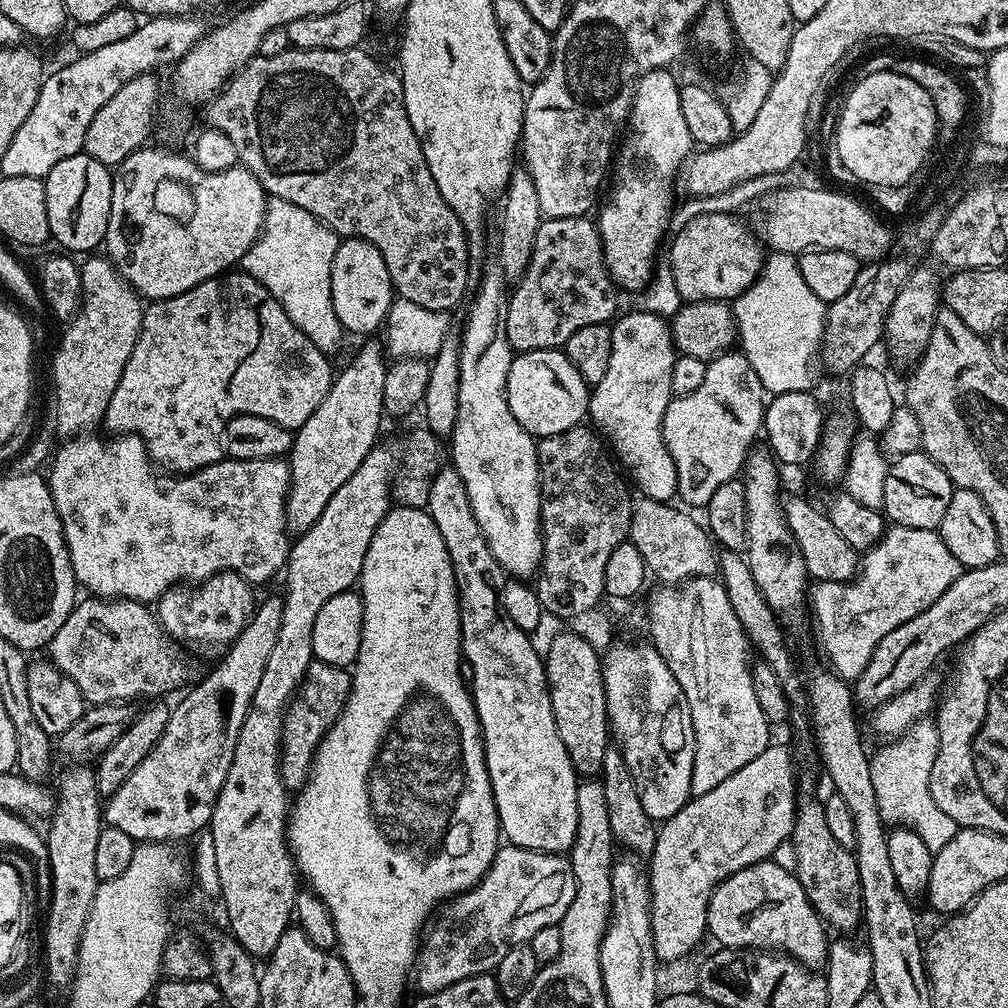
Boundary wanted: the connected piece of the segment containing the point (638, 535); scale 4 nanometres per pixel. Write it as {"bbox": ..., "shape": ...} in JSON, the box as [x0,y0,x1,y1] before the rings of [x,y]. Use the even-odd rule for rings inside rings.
{"bbox":[628,499,718,586],"shape":[[[637,499],[632,506],[628,540],[638,546],[638,554],[642,554],[649,573],[653,577],[656,575],[661,585],[679,586],[695,576],[715,577],[718,572],[718,554],[707,527],[701,521],[699,524],[691,516],[691,511],[683,507],[675,508],[674,505],[663,500]]]}

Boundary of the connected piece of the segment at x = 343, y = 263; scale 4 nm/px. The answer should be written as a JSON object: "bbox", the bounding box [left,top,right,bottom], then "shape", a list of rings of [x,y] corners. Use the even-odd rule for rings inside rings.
{"bbox":[330,238,394,333],"shape":[[[355,238],[341,239],[334,254],[330,290],[334,314],[338,314],[338,322],[345,333],[372,332],[376,327],[377,331],[387,321],[394,299],[390,270],[386,270],[386,261],[378,254],[378,246]]]}

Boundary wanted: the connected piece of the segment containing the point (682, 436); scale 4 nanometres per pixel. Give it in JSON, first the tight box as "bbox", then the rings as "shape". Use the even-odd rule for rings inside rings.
{"bbox":[662,350,766,509],"shape":[[[739,350],[721,352],[706,363],[706,375],[702,377],[702,386],[691,394],[677,396],[666,406],[666,414],[662,422],[662,434],[666,442],[666,450],[670,458],[674,458],[676,471],[676,496],[684,499],[685,505],[693,509],[703,509],[710,502],[714,490],[722,486],[722,482],[730,482],[741,475],[752,444],[762,432],[766,393],[758,374],[754,374],[754,366]]]}

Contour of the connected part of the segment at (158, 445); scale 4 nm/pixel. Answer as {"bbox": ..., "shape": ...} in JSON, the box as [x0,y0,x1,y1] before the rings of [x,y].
{"bbox":[102,270,334,473],"shape":[[[229,270],[174,298],[154,300],[145,307],[138,342],[134,342],[134,350],[130,354],[130,362],[126,362],[126,370],[122,370],[122,378],[118,378],[118,390],[114,390],[114,398],[110,398],[110,406],[106,406],[102,424],[103,427],[108,427],[109,433],[112,434],[141,436],[148,448],[149,456],[161,469],[169,473],[199,472],[201,468],[225,459],[224,428],[230,418],[242,414],[254,414],[258,418],[270,418],[270,422],[278,422],[278,426],[286,426],[293,430],[300,428],[302,422],[306,422],[306,418],[310,418],[310,414],[318,410],[318,402],[322,402],[322,398],[326,398],[330,390],[334,379],[334,368],[332,372],[332,364],[328,360],[331,360],[329,353],[318,350],[318,346],[314,346],[314,342],[310,342],[310,338],[306,338],[306,334],[302,334],[302,330],[294,326],[294,322],[290,322],[290,314],[282,310],[274,294],[270,294],[270,290],[262,286],[262,282],[247,276],[243,270]]]}

